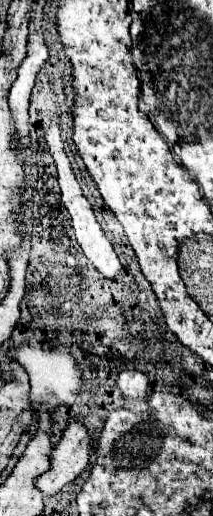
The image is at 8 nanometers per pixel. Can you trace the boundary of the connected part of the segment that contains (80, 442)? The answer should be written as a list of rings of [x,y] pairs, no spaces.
[[[72,421],[70,427],[64,431],[62,439],[52,449],[50,469],[38,475],[34,487],[38,487],[38,491],[42,491],[42,495],[46,497],[58,493],[88,467],[90,451],[92,445],[88,429],[82,423]]]

